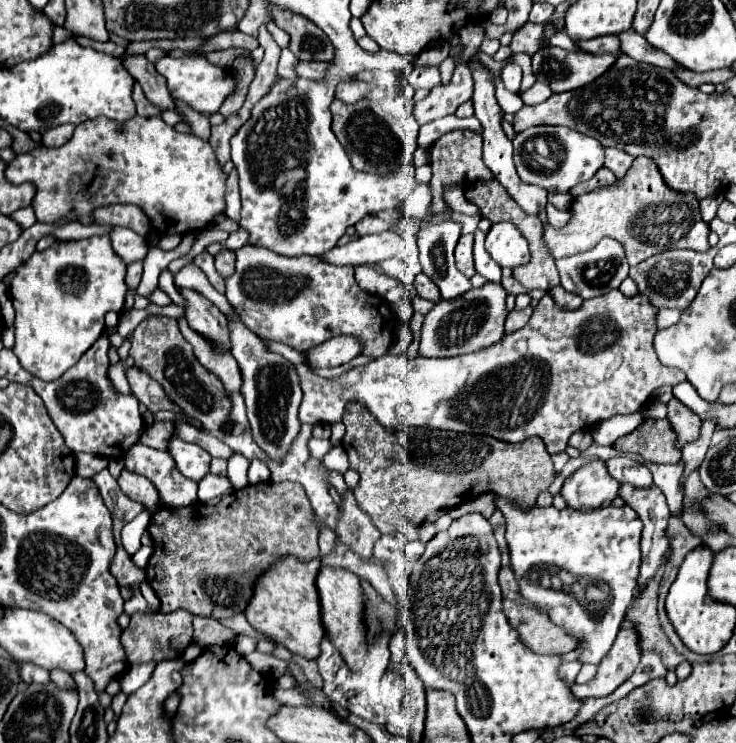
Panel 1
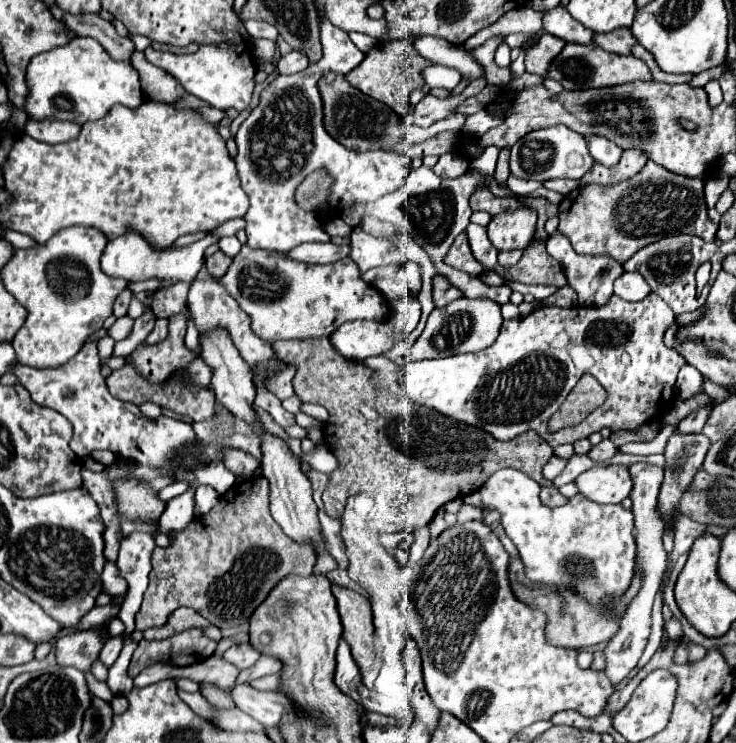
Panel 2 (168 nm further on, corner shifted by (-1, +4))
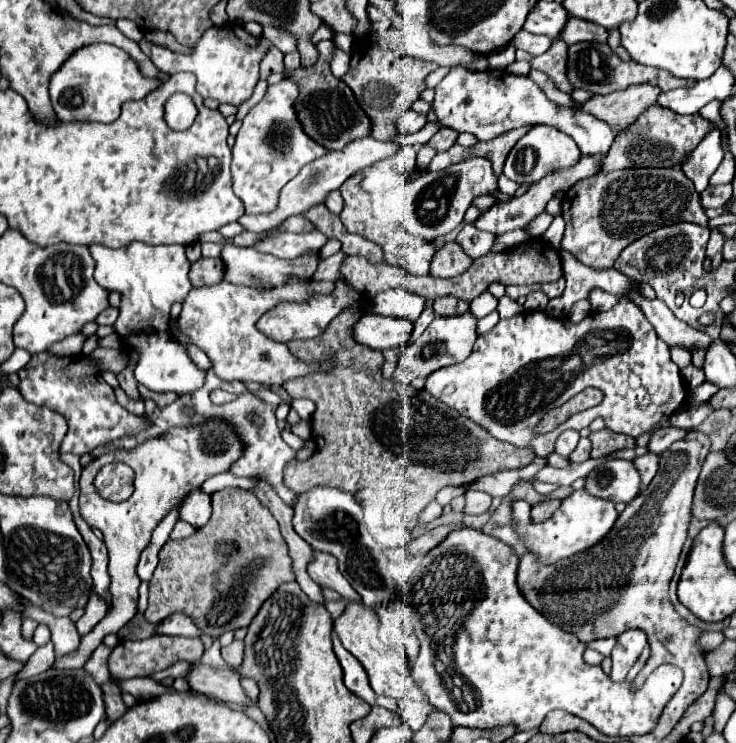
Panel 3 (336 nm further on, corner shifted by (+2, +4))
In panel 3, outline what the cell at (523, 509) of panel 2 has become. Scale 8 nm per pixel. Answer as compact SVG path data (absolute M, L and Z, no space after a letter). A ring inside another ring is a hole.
M584 489L574 491L570 497L566 497L562 501L562 505L558 507L558 513L554 513L548 521L534 523L530 517L530 509L532 507L526 501L514 499L510 503L512 527L520 535L520 539L524 541L526 549L530 553L534 553L538 557L538 561L542 561L542 565L556 563L560 559L574 555L574 553L582 553L582 551L592 549L594 545L598 545L598 541L602 541L602 537L606 537L606 533L610 533L610 529L614 527L614 521L618 519L618 511L614 509L612 501L592 497Z

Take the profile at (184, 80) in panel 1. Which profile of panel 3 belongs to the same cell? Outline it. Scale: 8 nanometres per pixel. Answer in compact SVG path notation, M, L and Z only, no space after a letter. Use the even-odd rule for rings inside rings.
M238 23L206 29L204 37L196 43L192 55L172 53L164 47L148 43L146 39L142 39L138 45L160 71L168 75L174 75L178 71L190 71L196 75L196 89L204 99L210 97L218 103L230 103L234 107L240 107L246 99L250 99L254 85L258 83L258 65L270 47L270 43L264 37L252 37Z

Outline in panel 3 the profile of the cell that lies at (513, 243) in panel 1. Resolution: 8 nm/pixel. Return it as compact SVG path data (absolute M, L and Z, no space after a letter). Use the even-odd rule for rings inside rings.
M582 157L576 167L562 169L562 171L558 171L558 173L546 175L542 181L534 183L534 185L528 189L528 193L524 193L522 197L512 197L512 199L506 201L506 203L498 201L492 209L488 209L486 213L482 213L482 215L478 217L478 221L474 223L474 227L482 229L482 231L488 231L488 233L494 233L496 237L498 237L498 235L504 235L504 233L508 233L508 231L514 231L514 229L524 229L530 221L534 221L534 219L544 211L546 203L554 197L556 191L566 191L566 189L570 189L570 185L574 185L576 181L596 175L596 171L598 171L598 161L600 161L600 157Z

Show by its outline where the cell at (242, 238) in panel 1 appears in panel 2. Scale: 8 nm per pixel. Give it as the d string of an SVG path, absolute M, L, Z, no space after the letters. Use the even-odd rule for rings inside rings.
M223 237L223 239L219 241L219 249L221 249L225 255L235 257L235 255L239 253L239 249L241 249L241 243L237 241L237 237Z

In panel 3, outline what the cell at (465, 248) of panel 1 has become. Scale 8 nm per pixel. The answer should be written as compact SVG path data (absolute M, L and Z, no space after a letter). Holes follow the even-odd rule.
M456 241L446 243L440 251L436 251L432 265L430 265L430 275L434 277L456 277L462 275L472 265L472 257L466 257L462 253L462 247Z

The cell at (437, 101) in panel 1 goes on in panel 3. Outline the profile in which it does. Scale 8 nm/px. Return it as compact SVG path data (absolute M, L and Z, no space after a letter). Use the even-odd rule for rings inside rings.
M408 109L402 117L396 119L396 129L398 129L398 133L402 133L402 135L410 135L410 133L420 131L420 129L426 125L426 121L428 121L426 115Z

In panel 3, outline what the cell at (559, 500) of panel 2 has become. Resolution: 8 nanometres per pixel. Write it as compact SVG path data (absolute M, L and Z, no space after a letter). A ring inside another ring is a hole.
M550 499L550 501L534 505L532 507L532 521L544 521L544 519L548 519L558 507L560 507L558 499Z

